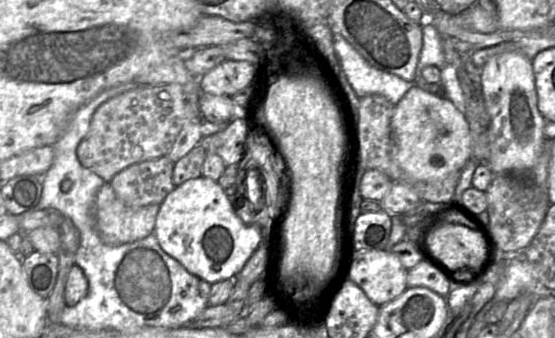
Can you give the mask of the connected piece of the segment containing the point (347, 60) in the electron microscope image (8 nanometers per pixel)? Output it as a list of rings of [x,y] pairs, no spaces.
[[[337,32],[333,34],[333,42],[346,78],[359,98],[378,94],[396,105],[416,85],[416,81],[406,81],[371,65]]]

